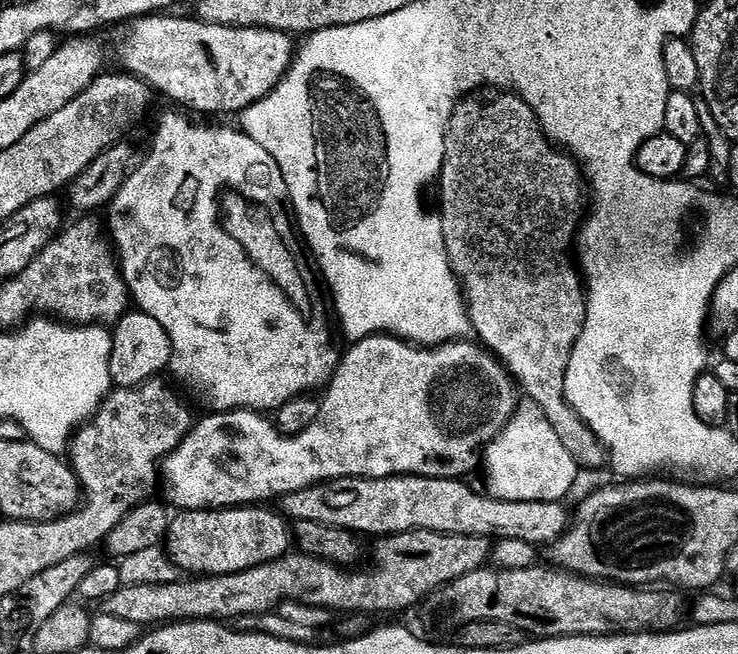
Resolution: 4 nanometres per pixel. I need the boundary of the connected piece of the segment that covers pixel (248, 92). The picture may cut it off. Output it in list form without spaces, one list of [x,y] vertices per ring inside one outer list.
[[[153,14],[142,16],[127,25],[128,33],[120,44],[116,56],[121,69],[144,80],[152,87],[153,93],[169,96],[181,109],[193,108],[196,112],[209,112],[216,116],[219,112],[239,114],[245,108],[264,99],[282,79],[294,59],[293,37],[287,32],[269,28],[227,28],[214,26],[205,20],[172,14]]]

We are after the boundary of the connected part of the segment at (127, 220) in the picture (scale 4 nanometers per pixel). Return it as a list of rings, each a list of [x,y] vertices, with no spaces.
[[[168,112],[161,118],[160,125],[152,136],[152,149],[149,150],[148,157],[129,171],[112,203],[107,205],[106,232],[114,245],[120,274],[128,287],[131,303],[139,311],[150,314],[150,318],[155,318],[170,338],[172,343],[170,372],[173,372],[212,412],[247,410],[272,414],[296,396],[315,393],[315,388],[323,389],[336,373],[341,353],[336,352],[336,344],[332,341],[334,324],[333,321],[332,324],[328,321],[330,304],[326,299],[317,265],[313,257],[302,247],[301,237],[294,227],[294,220],[290,215],[288,187],[274,158],[270,158],[270,154],[266,154],[266,150],[262,150],[262,146],[258,146],[254,138],[244,135],[243,131],[235,127],[207,128],[204,124],[191,124],[186,117],[179,116],[184,114],[176,112]]]

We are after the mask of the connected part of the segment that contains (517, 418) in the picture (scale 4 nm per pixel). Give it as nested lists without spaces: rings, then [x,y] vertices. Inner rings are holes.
[[[524,398],[516,405],[516,412],[510,422],[489,442],[482,453],[482,472],[488,479],[487,495],[496,500],[509,500],[510,502],[560,502],[564,495],[576,484],[578,465],[574,458],[570,458],[566,446],[558,442],[558,434],[550,430],[550,422],[542,414],[542,410],[533,400]]]

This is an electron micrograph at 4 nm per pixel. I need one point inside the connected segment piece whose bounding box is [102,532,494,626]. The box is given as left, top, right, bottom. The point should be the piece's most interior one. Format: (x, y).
(409, 567)

